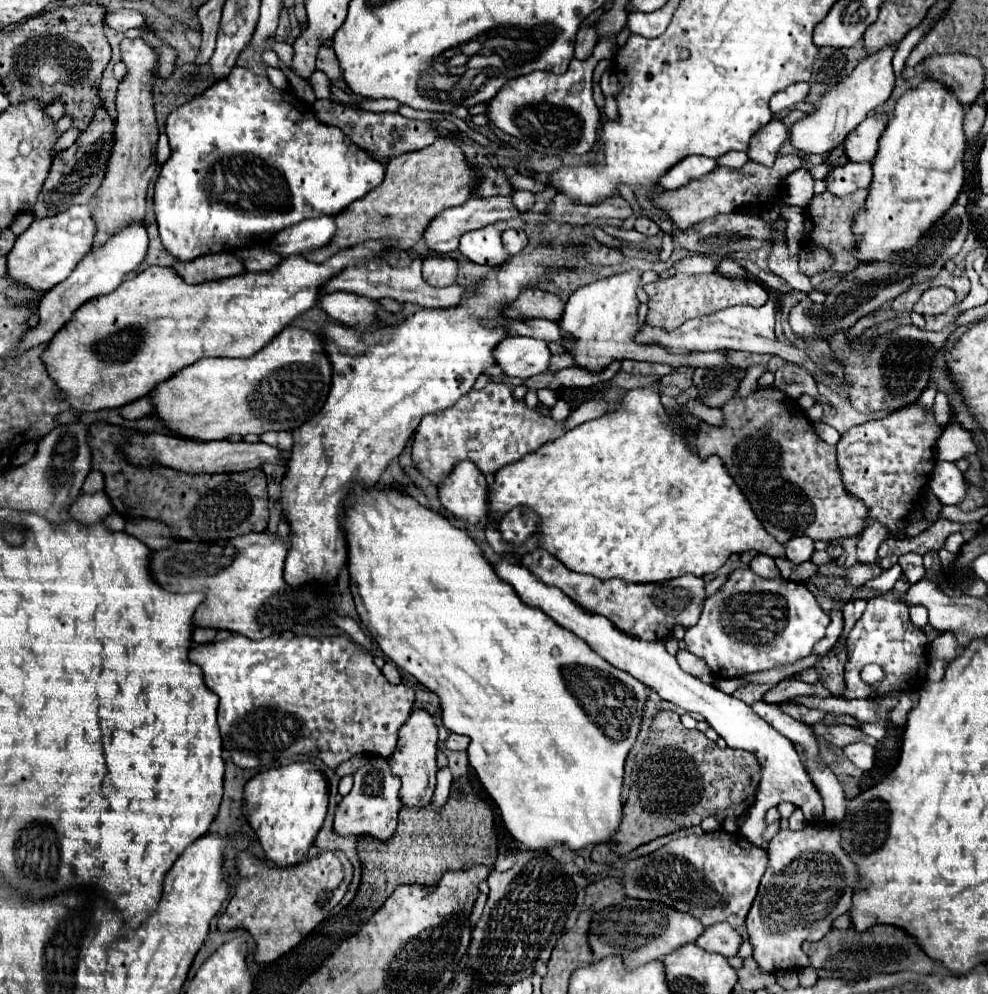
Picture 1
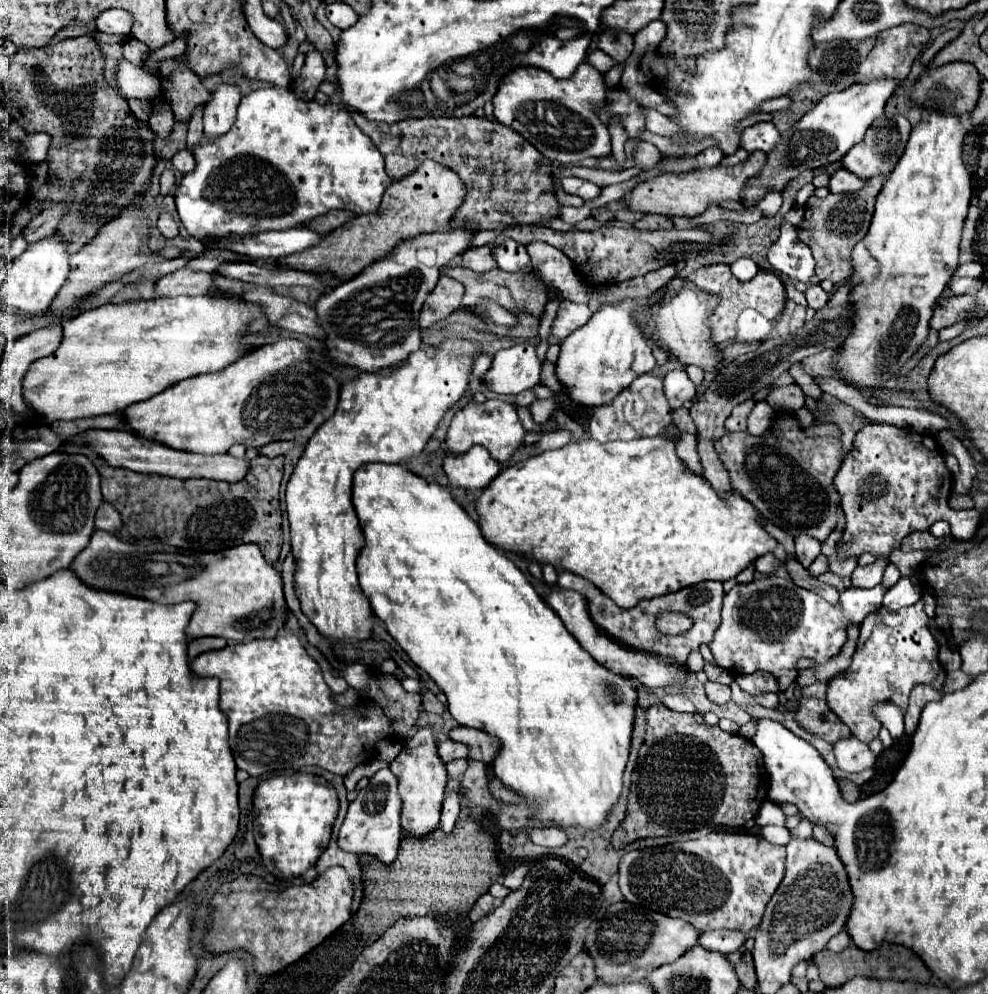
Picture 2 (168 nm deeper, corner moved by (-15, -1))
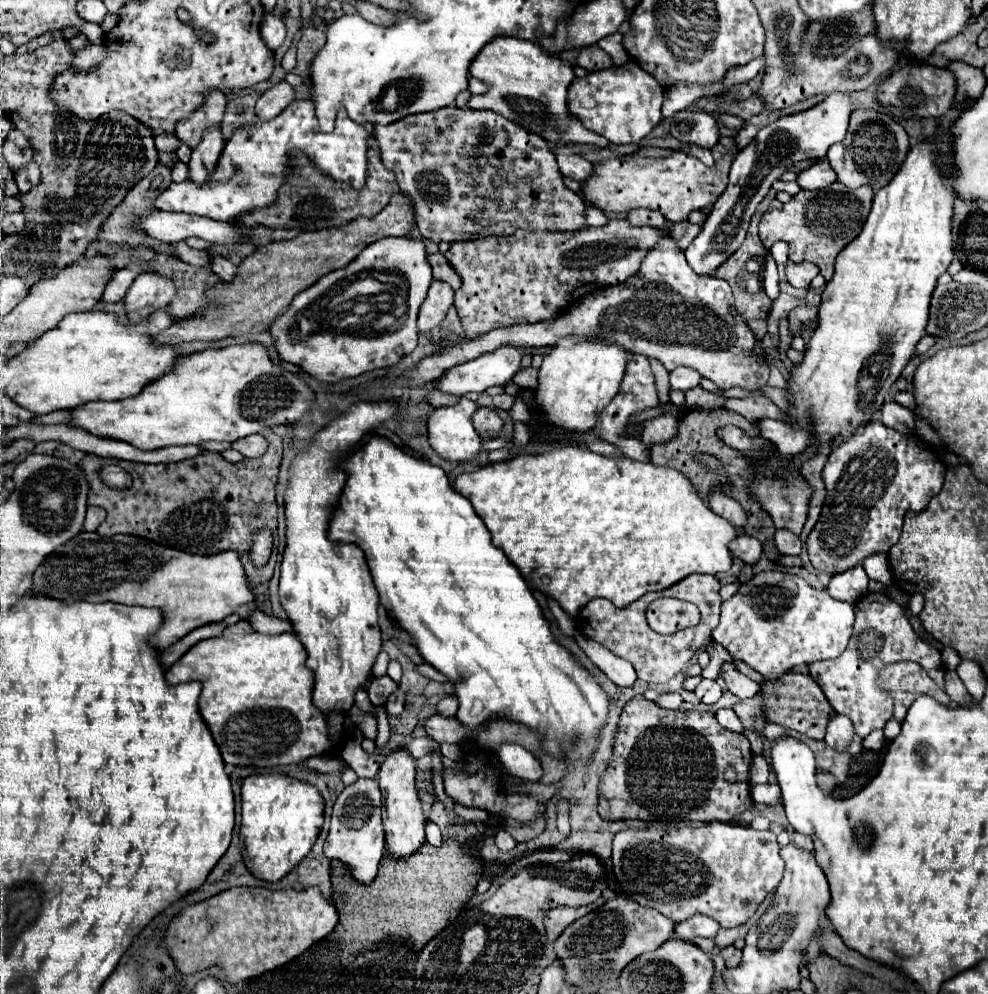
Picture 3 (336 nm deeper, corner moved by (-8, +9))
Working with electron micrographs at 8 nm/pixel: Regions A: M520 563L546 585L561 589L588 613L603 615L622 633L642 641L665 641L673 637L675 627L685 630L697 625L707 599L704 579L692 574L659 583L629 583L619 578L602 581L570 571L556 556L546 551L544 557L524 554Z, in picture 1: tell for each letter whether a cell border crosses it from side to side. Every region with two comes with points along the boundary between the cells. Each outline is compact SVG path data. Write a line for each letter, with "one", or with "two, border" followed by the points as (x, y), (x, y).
A: one

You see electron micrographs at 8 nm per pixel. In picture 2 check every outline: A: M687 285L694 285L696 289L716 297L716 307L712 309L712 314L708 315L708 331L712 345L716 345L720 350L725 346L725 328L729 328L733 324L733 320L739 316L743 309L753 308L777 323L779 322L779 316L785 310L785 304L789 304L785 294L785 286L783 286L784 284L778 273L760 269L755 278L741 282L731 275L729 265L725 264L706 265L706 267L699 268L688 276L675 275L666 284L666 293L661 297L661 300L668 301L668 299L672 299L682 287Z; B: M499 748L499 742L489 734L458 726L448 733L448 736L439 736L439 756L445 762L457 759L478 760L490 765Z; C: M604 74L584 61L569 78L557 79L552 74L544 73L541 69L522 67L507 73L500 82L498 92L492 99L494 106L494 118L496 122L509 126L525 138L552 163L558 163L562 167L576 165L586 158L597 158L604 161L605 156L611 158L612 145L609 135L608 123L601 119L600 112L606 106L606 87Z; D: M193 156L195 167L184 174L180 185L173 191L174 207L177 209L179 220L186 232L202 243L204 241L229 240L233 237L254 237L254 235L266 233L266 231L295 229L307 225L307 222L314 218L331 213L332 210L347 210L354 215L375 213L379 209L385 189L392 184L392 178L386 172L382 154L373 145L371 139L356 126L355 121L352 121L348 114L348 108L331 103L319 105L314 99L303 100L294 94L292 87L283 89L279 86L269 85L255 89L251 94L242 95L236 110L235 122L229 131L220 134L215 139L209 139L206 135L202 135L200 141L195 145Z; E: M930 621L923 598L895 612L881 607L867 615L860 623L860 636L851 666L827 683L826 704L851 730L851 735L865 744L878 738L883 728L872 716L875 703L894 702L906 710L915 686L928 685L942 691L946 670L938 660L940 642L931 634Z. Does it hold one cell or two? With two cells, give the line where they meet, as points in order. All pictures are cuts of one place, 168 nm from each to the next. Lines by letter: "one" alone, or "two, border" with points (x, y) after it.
A: one
B: two, border (446, 736), (456, 741), (462, 741), (468, 747), (469, 758)
C: one
D: one
E: one

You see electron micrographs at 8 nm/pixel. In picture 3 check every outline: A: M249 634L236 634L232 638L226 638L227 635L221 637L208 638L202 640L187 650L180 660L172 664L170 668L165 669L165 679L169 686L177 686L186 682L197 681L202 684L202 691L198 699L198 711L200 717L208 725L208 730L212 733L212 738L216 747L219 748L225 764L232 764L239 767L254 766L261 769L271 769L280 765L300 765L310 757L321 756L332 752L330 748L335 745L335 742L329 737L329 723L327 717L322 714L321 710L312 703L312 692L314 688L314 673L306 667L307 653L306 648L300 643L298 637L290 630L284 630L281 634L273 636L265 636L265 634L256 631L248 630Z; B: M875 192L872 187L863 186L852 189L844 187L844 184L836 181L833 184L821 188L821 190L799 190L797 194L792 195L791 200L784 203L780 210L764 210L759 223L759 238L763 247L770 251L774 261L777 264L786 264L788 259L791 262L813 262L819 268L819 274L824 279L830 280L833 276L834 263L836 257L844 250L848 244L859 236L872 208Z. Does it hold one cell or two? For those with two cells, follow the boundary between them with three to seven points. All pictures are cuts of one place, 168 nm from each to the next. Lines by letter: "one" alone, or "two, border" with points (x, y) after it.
A: one
B: two, border (767, 249), (776, 241), (783, 240), (788, 245), (789, 258)

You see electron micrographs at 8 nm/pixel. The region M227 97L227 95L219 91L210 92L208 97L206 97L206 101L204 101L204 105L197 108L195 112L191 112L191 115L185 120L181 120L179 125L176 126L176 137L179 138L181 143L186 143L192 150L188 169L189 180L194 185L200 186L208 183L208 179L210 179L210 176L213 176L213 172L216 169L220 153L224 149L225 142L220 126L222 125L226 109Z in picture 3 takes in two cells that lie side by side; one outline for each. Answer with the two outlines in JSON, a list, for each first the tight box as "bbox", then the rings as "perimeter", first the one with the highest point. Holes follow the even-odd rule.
[{"bbox":[175,91,227,150],"perimeter":[[[219,91],[210,92],[202,107],[191,112],[185,120],[181,120],[175,132],[181,143],[186,143],[190,150],[194,150],[200,145],[202,136],[208,129],[221,126],[227,97]]]},{"bbox":[188,126,224,186],"perimeter":[[[220,126],[211,127],[203,134],[200,145],[192,150],[188,163],[189,180],[194,185],[200,186],[208,183],[210,176],[213,176],[224,146]]]}]

